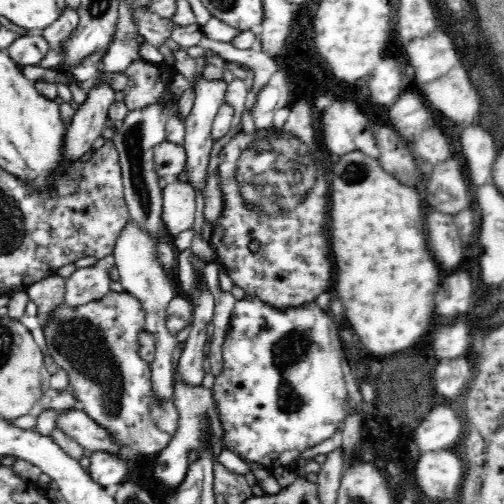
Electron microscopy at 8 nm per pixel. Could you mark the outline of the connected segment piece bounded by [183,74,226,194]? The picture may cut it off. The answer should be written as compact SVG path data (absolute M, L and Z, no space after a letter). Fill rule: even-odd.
M202 74L197 80L193 91L195 92L193 107L184 120L185 137L183 147L187 154L188 166L188 170L185 170L184 173L188 176L187 181L192 182L192 185L196 186L196 189L203 194L208 181L208 174L206 174L208 161L210 160L212 150L218 147L218 142L214 142L214 139L212 139L211 130L214 117L217 115L222 103L224 103L226 81L222 81L222 79L208 79Z

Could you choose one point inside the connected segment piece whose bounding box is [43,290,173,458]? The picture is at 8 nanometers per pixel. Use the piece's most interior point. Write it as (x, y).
(96, 343)

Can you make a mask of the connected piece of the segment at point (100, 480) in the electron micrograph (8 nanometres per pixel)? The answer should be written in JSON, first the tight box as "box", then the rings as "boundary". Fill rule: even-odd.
{"box":[88,451,129,488],"boundary":[[[96,451],[88,457],[90,458],[88,474],[94,482],[104,488],[110,484],[120,485],[128,476],[129,464],[127,464],[127,460],[115,456],[114,453]]]}

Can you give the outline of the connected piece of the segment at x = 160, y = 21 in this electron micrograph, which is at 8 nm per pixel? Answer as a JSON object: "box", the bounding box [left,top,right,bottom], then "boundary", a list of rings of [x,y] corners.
{"box":[134,6,174,48],"boundary":[[[148,6],[134,8],[134,23],[138,32],[145,40],[157,48],[172,36],[174,23],[171,18],[162,18],[154,13]]]}

